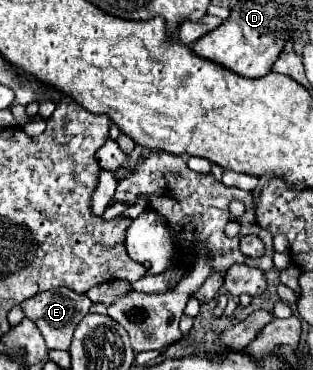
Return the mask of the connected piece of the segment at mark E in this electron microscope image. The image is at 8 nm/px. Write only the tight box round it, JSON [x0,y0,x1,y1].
[22,287,92,349]

